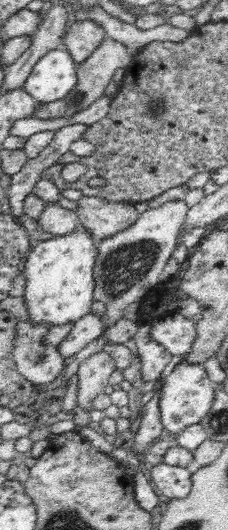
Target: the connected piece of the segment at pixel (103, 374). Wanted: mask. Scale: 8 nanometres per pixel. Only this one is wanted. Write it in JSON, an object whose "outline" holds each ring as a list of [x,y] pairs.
{"outline":[[[105,351],[86,358],[78,367],[77,405],[84,411],[92,410],[91,401],[103,393],[109,376],[115,372],[115,360]]]}

